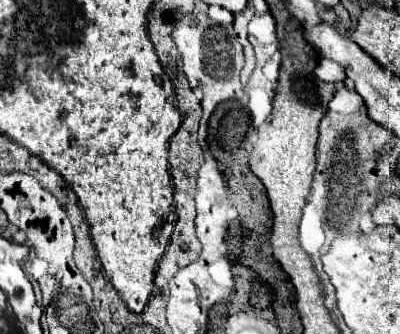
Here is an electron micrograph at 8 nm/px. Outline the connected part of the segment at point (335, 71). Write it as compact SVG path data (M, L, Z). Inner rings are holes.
M326 58L318 61L318 66L314 68L314 74L316 74L320 80L326 80L326 82L346 80L346 72L342 70L342 66L338 66L338 62Z

